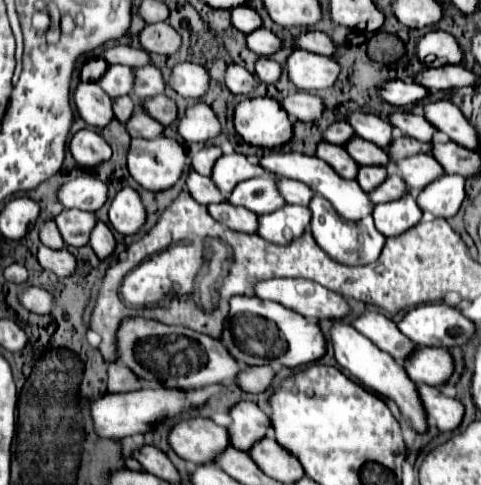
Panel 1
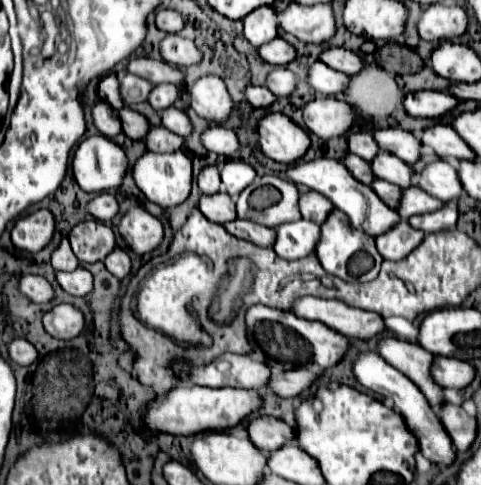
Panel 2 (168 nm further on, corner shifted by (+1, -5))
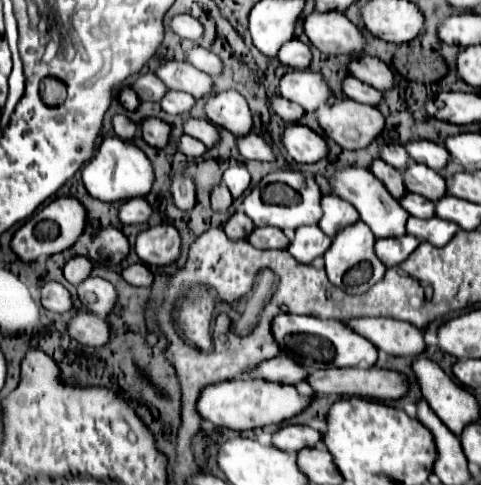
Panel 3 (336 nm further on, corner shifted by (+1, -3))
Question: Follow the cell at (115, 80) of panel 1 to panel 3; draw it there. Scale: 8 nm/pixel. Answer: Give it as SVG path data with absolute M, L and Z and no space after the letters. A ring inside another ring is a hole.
M146 72L146 74L140 74L140 76L134 80L132 90L138 94L138 98L140 98L140 100L160 102L168 88L162 84L162 80L158 80L158 76L156 76L156 74Z

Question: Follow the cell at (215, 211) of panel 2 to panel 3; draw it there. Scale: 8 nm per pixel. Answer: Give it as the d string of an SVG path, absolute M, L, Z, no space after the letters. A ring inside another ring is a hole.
M236 210L226 222L224 222L224 232L230 236L230 238L246 238L246 234L254 228L252 220L242 212L242 210Z

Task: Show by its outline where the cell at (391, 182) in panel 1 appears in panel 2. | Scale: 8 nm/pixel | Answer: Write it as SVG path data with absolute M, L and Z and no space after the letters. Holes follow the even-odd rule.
M418 186L414 188L406 188L402 192L402 202L398 208L398 214L402 216L402 220L414 216L414 214L426 214L426 212L436 212L444 206L444 202L438 202L438 198L426 194L424 190L420 190Z

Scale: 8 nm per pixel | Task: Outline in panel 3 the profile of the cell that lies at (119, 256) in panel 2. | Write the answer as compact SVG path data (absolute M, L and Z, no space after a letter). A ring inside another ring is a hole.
M130 264L122 268L122 278L132 286L150 286L152 284L152 272L144 264Z

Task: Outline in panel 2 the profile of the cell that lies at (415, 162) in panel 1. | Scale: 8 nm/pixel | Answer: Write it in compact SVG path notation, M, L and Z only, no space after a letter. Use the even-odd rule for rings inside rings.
M444 159L426 166L424 172L418 174L418 186L444 202L458 202L460 194L464 192L458 180L458 168Z

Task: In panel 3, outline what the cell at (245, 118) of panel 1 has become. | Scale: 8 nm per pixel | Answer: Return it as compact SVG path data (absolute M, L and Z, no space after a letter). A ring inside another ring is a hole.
M288 124L282 134L280 142L286 148L288 156L294 162L318 162L326 158L326 142L322 136L318 136L314 130L302 124Z

